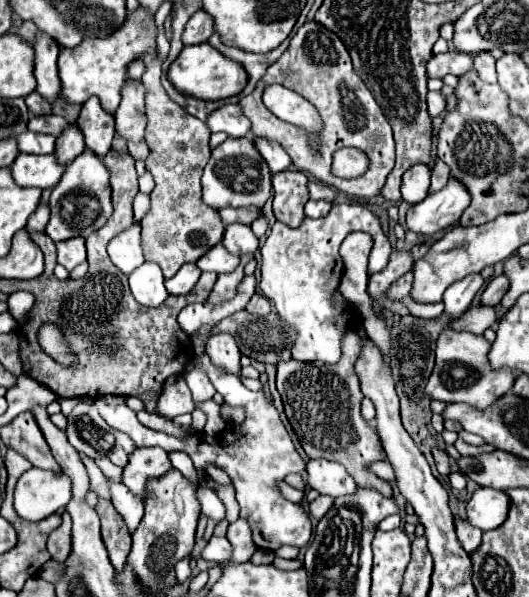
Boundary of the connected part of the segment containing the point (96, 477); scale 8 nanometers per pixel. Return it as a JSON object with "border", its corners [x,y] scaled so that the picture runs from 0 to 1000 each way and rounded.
{"border":[[[153,760],[153,774],[161,777],[164,794],[168,794],[168,801],[172,801],[172,821],[176,821],[176,824],[183,824],[187,831],[195,831],[195,834],[202,834],[202,838],[206,838],[202,801],[195,797],[195,791],[191,791],[191,787],[187,787],[187,781],[180,777],[180,771],[172,771],[172,767],[164,767],[161,760]]]}

